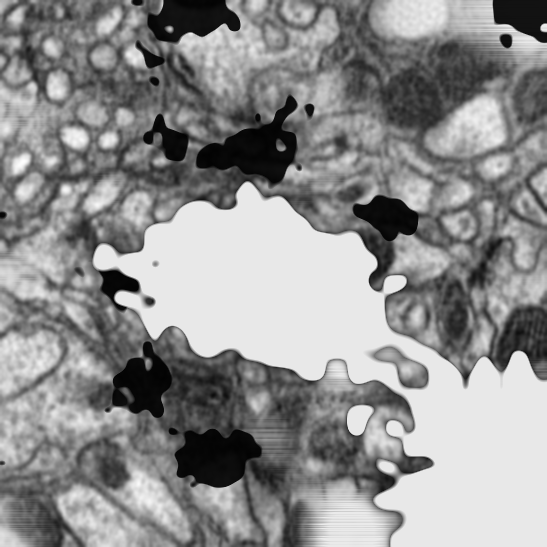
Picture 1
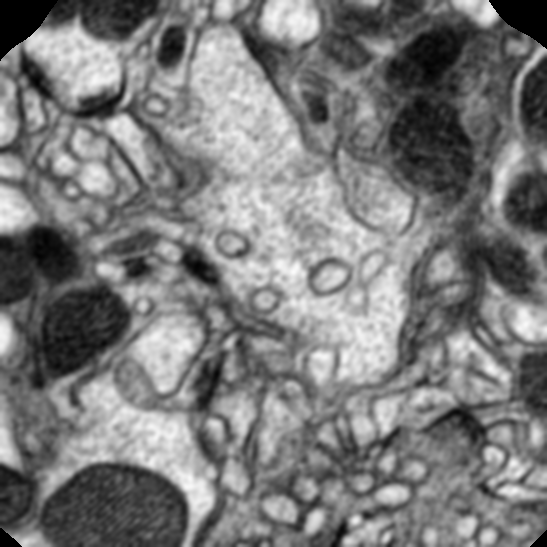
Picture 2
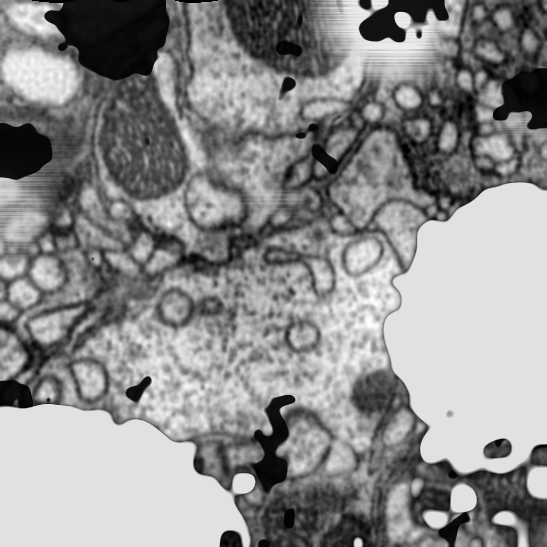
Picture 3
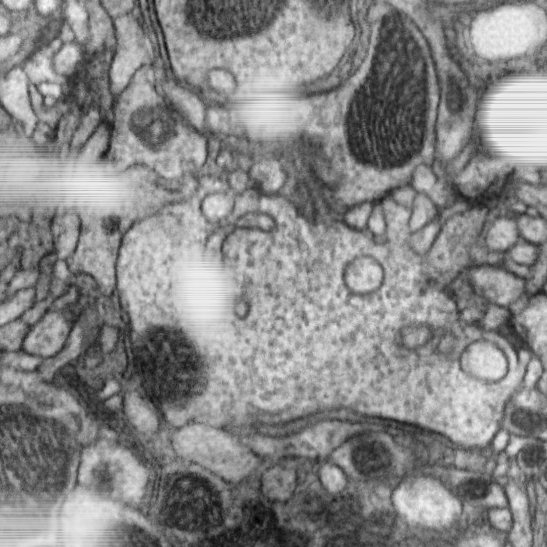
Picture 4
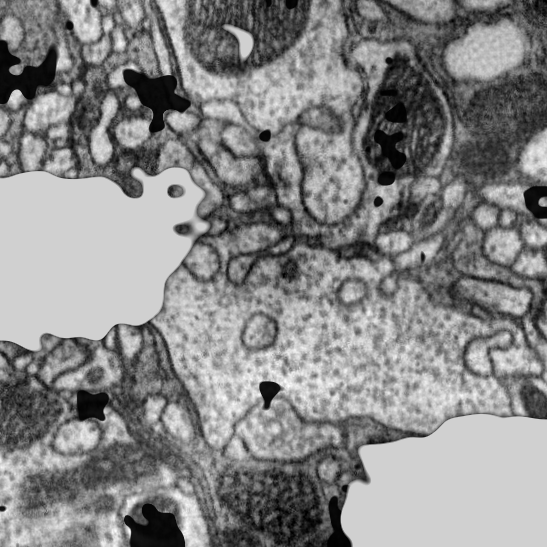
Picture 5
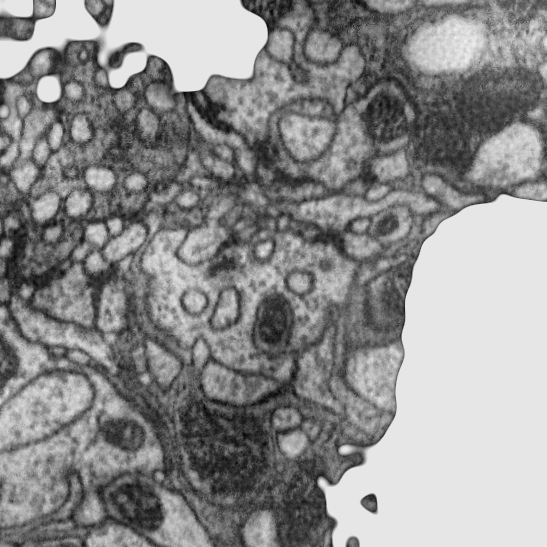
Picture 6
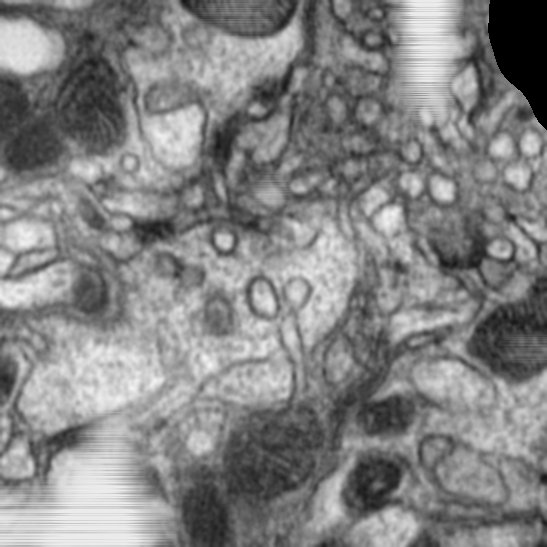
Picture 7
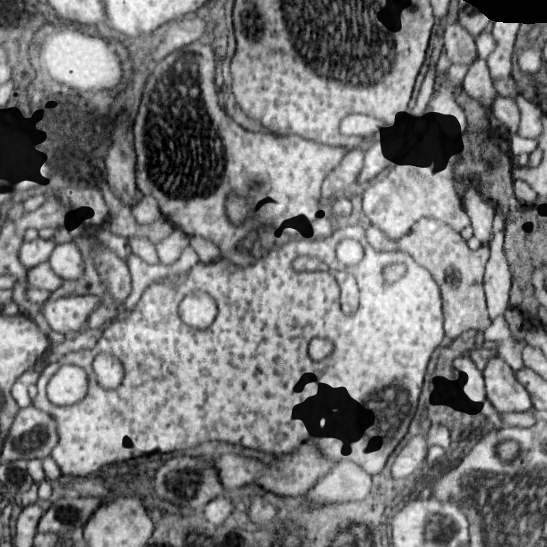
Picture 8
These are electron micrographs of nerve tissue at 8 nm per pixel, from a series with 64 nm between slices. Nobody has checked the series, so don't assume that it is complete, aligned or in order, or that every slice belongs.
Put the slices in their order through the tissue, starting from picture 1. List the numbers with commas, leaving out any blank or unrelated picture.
1, 6, 7, 2, 5, 3, 8, 4

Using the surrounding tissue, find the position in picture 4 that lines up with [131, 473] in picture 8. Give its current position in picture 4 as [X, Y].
[418, 442]

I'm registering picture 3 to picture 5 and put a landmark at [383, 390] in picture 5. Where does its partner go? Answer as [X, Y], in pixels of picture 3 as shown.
[189, 406]

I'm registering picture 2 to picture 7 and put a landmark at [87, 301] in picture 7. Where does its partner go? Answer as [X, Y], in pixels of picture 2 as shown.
[192, 169]

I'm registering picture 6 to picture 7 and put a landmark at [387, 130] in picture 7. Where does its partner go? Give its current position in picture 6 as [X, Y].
[95, 147]

